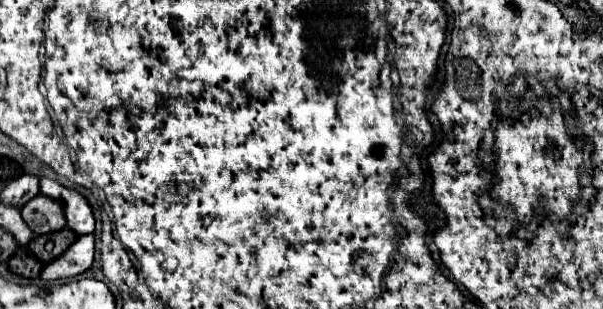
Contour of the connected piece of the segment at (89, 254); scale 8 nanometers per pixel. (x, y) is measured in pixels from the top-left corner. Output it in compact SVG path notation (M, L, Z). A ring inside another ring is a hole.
M93 235L77 237L77 241L59 257L55 263L49 263L41 271L43 281L57 281L57 279L69 279L75 275L81 275L87 271L93 263L93 251L95 251L95 239Z

